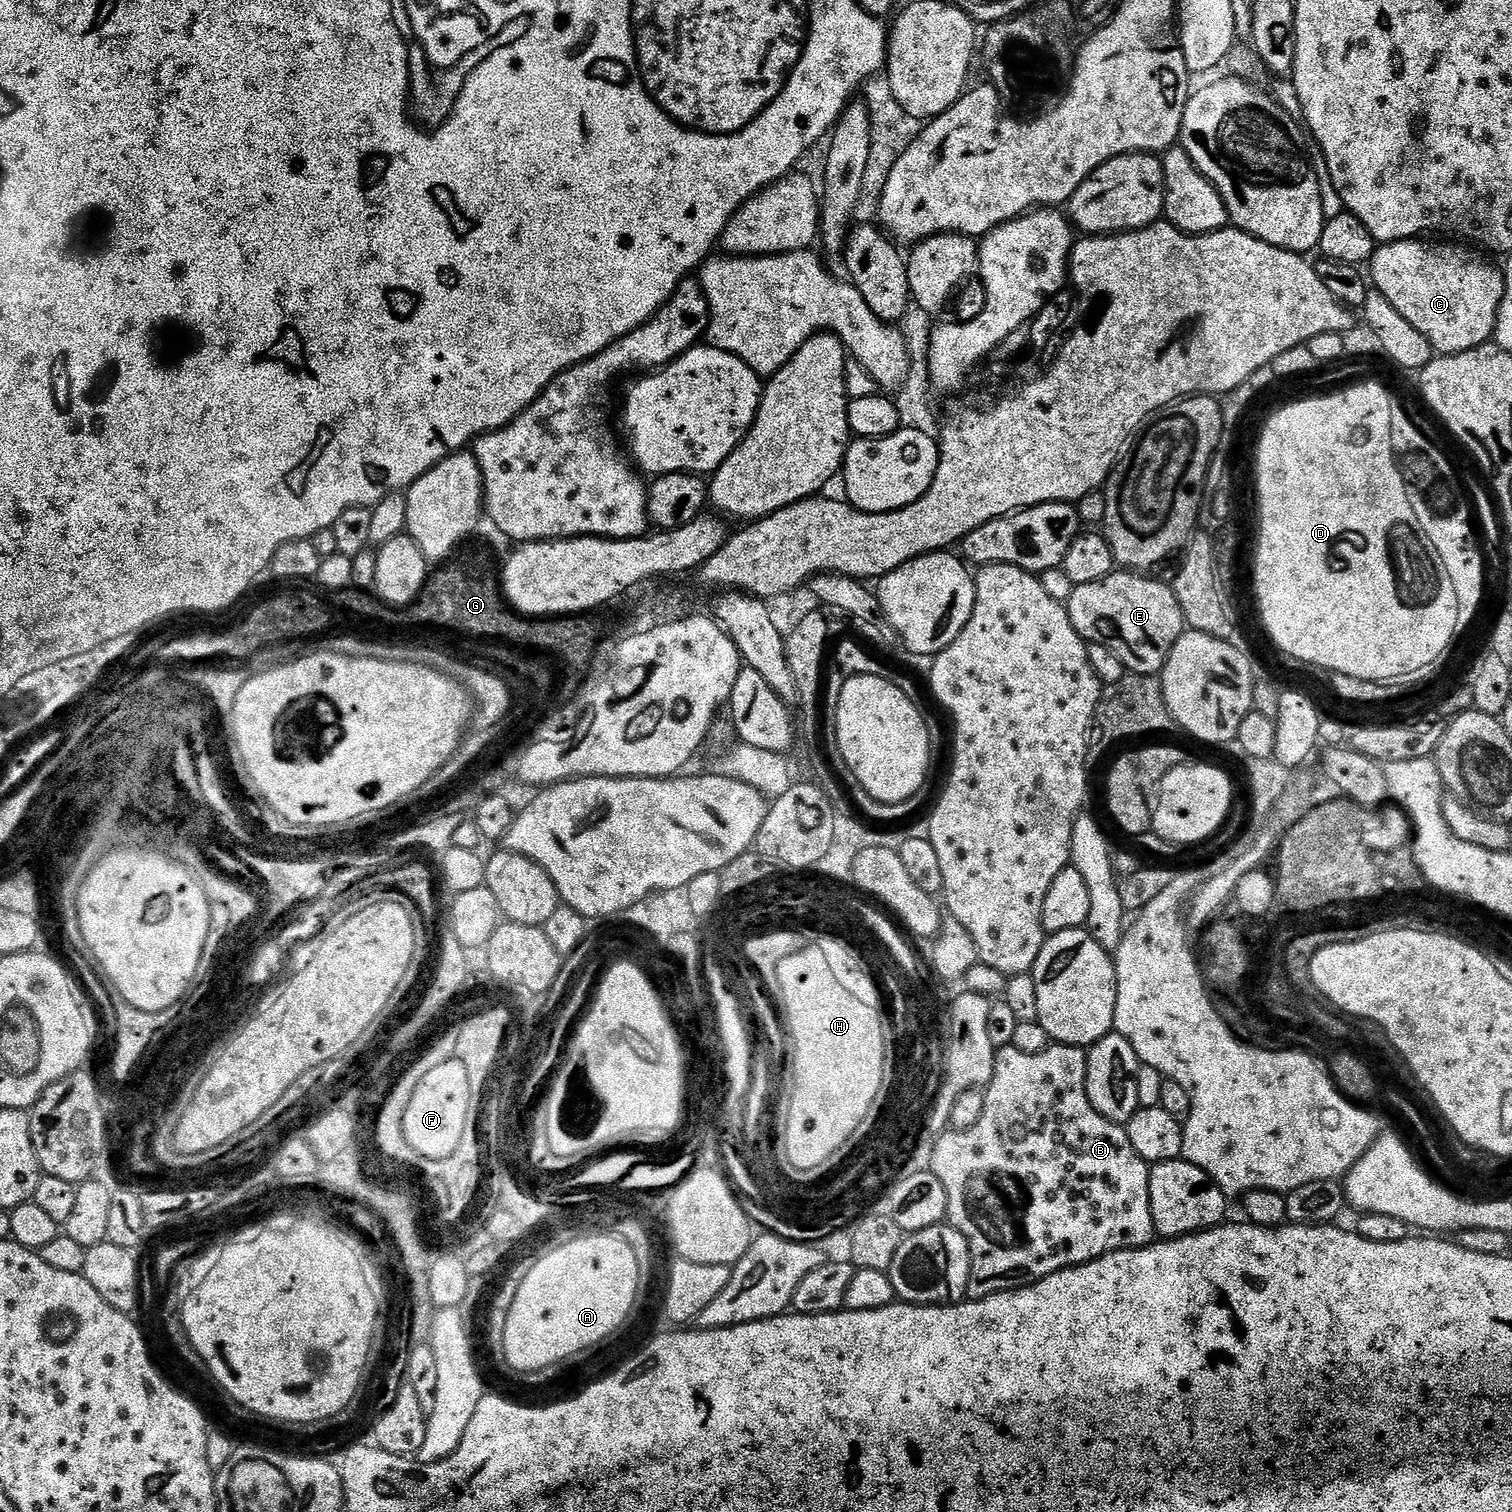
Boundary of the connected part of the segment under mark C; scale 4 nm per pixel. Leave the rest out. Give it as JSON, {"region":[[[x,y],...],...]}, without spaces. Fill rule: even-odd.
{"region":[[[1405,238],[1380,244],[1370,261],[1371,287],[1382,293],[1390,306],[1394,306],[1394,310],[1398,310],[1398,314],[1402,314],[1402,318],[1406,318],[1406,322],[1410,322],[1410,326],[1422,334],[1422,338],[1431,342],[1433,353],[1454,356],[1489,343],[1496,331],[1498,310],[1504,297],[1503,271],[1479,260],[1471,252],[1473,249],[1463,243],[1436,245],[1423,244],[1422,241],[1420,238]]]}

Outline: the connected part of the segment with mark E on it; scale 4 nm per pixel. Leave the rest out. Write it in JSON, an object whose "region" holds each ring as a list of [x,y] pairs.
{"region":[[[1113,570],[1109,576],[1098,582],[1075,585],[1072,597],[1066,602],[1070,622],[1074,622],[1078,634],[1085,641],[1105,644],[1107,648],[1114,650],[1114,654],[1122,658],[1125,669],[1138,676],[1156,676],[1163,673],[1170,650],[1186,631],[1182,606],[1175,591],[1169,585],[1167,588],[1162,581],[1151,580],[1148,576],[1151,575],[1141,574],[1136,570]]]}

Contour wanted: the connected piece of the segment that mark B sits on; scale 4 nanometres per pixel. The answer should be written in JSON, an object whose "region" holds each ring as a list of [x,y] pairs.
{"region":[[[1051,1043],[1046,1050],[1042,1050],[1040,1054],[1022,1054],[1022,1050],[1017,1048],[997,1048],[996,1061],[994,1062],[994,1074],[990,1078],[987,1088],[983,1089],[984,1105],[982,1106],[982,1118],[978,1118],[978,1122],[974,1122],[974,1126],[970,1126],[970,1130],[962,1130],[961,1132],[953,1132],[951,1130],[943,1132],[936,1140],[934,1146],[934,1154],[930,1161],[930,1170],[938,1178],[938,1182],[942,1182],[942,1186],[946,1186],[946,1202],[948,1203],[947,1223],[953,1228],[957,1228],[959,1232],[966,1238],[968,1249],[972,1255],[972,1265],[970,1266],[970,1282],[968,1283],[969,1301],[981,1300],[990,1294],[998,1294],[999,1292],[1013,1292],[1015,1288],[1026,1288],[1029,1284],[1037,1284],[1040,1280],[1045,1280],[1050,1274],[1061,1272],[1064,1268],[1073,1268],[1079,1264],[1089,1264],[1091,1260],[1096,1260],[1100,1256],[1105,1256],[1111,1252],[1118,1250],[1126,1250],[1127,1248],[1147,1248],[1149,1244],[1157,1239],[1156,1227],[1154,1226],[1154,1218],[1150,1214],[1150,1182],[1148,1181],[1148,1173],[1150,1165],[1141,1158],[1134,1150],[1134,1146],[1130,1146],[1130,1138],[1127,1131],[1121,1125],[1115,1124],[1113,1120],[1102,1118],[1102,1114],[1098,1114],[1098,1110],[1094,1110],[1094,1106],[1090,1106],[1090,1098],[1086,1094],[1086,1062],[1088,1061],[1088,1053],[1083,1048],[1075,1048],[1069,1044]]]}

